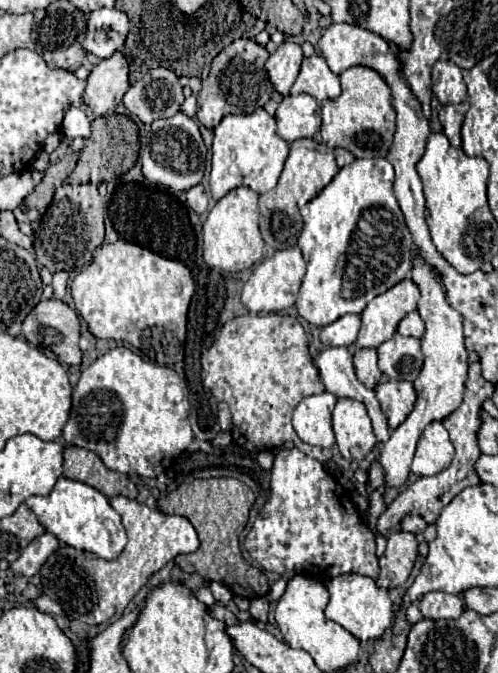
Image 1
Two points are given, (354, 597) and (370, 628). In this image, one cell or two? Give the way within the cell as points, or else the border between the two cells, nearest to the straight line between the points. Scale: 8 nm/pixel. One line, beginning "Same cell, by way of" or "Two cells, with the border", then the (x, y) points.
Same cell, by way of (358, 614)

